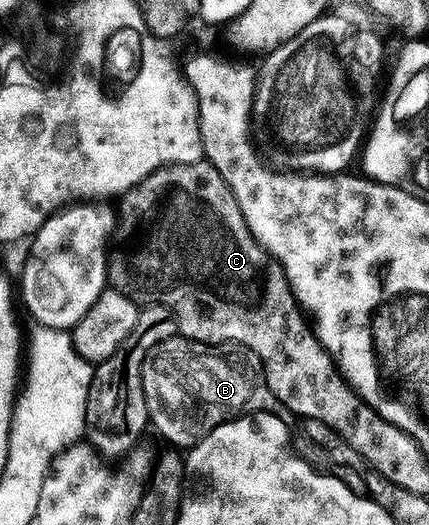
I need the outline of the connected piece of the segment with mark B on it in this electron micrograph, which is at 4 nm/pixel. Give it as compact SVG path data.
M173 337L162 341L158 345L154 345L154 349L150 349L146 353L146 357L139 362L140 365L140 385L144 391L144 400L148 403L148 413L153 424L157 423L156 431L164 439L169 439L171 446L176 449L187 449L193 447L203 435L208 435L218 425L222 425L231 419L237 419L243 415L253 415L256 411L271 411L273 413L281 410L280 402L276 396L273 384L267 375L264 374L264 366L260 364L260 358L247 349L221 349L216 345L207 343L195 343L193 339L185 339L183 337Z

